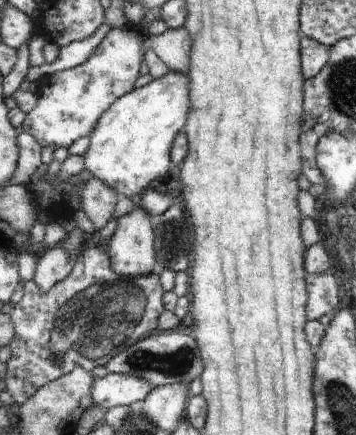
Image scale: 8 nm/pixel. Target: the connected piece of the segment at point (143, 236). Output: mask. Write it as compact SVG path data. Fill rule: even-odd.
M142 208L134 209L117 219L117 227L107 242L105 248L111 262L111 269L124 278L134 278L152 273L156 264L156 251L154 248L155 234L151 216Z

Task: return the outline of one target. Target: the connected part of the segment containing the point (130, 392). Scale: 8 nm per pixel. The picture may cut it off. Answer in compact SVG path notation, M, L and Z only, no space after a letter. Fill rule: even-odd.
M109 373L103 378L93 378L93 404L111 409L138 405L154 388L147 380L122 373Z

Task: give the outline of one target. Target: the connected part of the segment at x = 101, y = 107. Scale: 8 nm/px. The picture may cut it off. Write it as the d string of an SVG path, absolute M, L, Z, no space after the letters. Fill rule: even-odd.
M110 29L92 56L74 68L56 71L41 78L38 102L22 121L24 133L33 136L42 146L55 149L69 147L76 139L90 136L97 120L112 106L115 100L134 90L134 82L143 73L144 40L139 30Z

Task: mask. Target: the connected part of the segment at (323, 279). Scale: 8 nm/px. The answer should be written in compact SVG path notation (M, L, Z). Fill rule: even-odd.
M306 274L306 290L308 290L308 320L318 321L322 316L334 316L337 312L340 292L337 280L333 274Z

